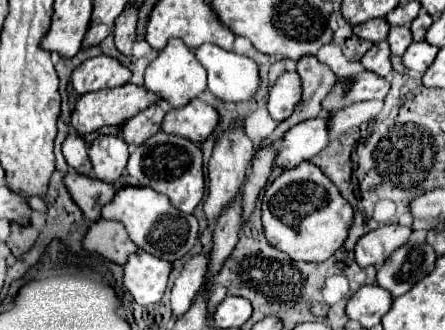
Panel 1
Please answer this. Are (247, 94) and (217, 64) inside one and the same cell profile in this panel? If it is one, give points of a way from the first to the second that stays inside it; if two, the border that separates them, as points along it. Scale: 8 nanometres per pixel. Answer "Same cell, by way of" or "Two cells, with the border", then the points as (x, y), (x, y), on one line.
Same cell, by way of (218, 63)

